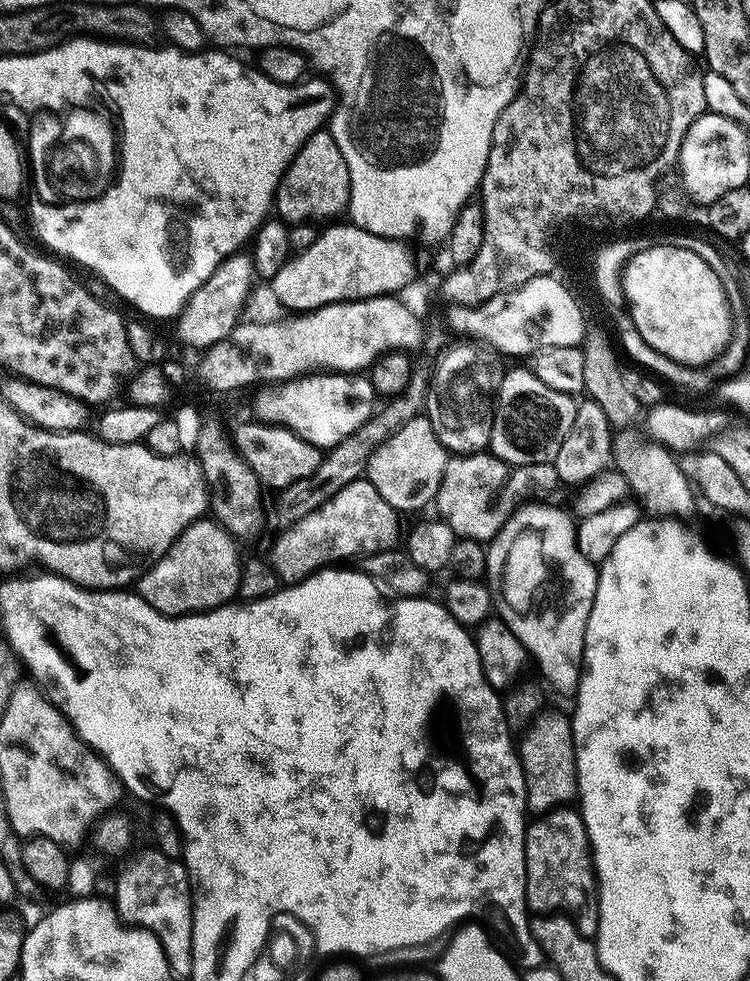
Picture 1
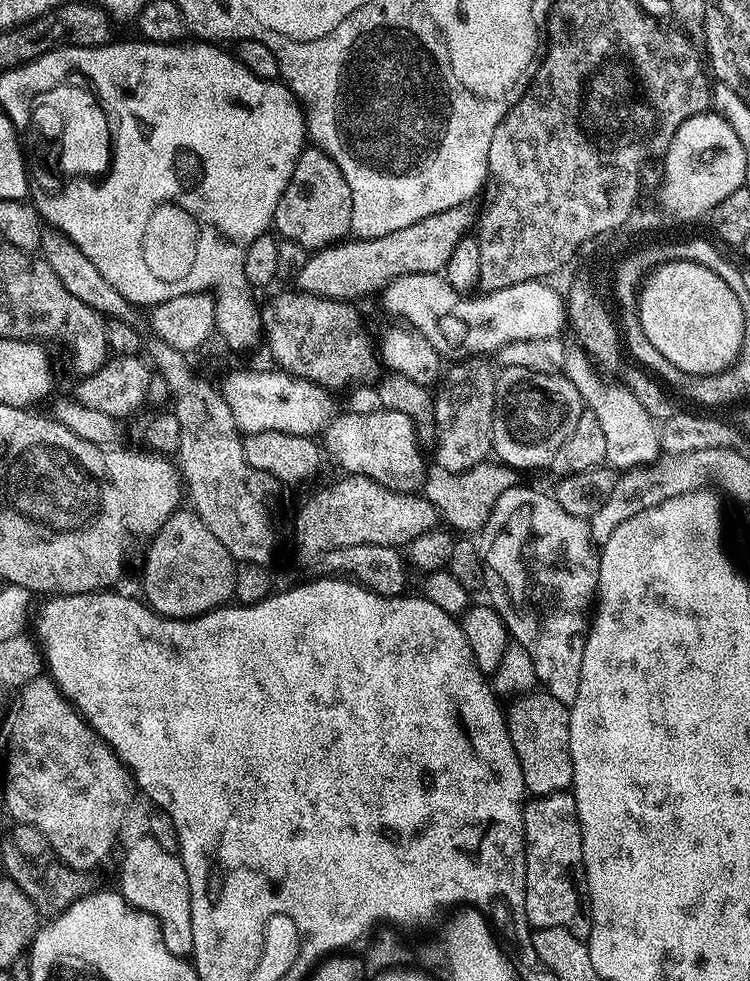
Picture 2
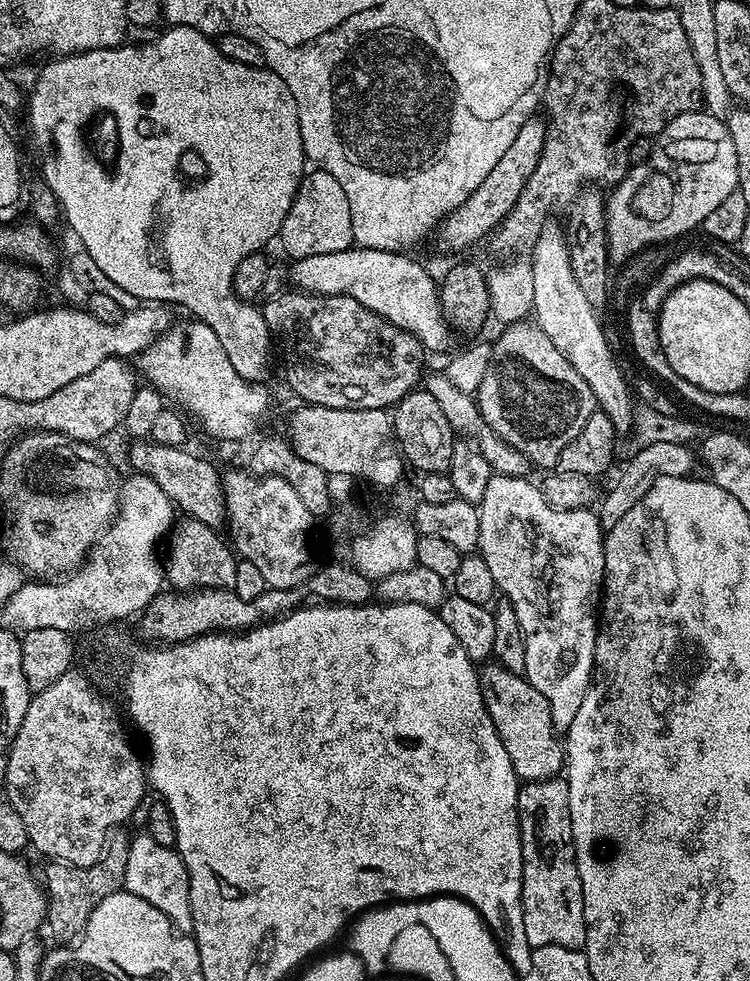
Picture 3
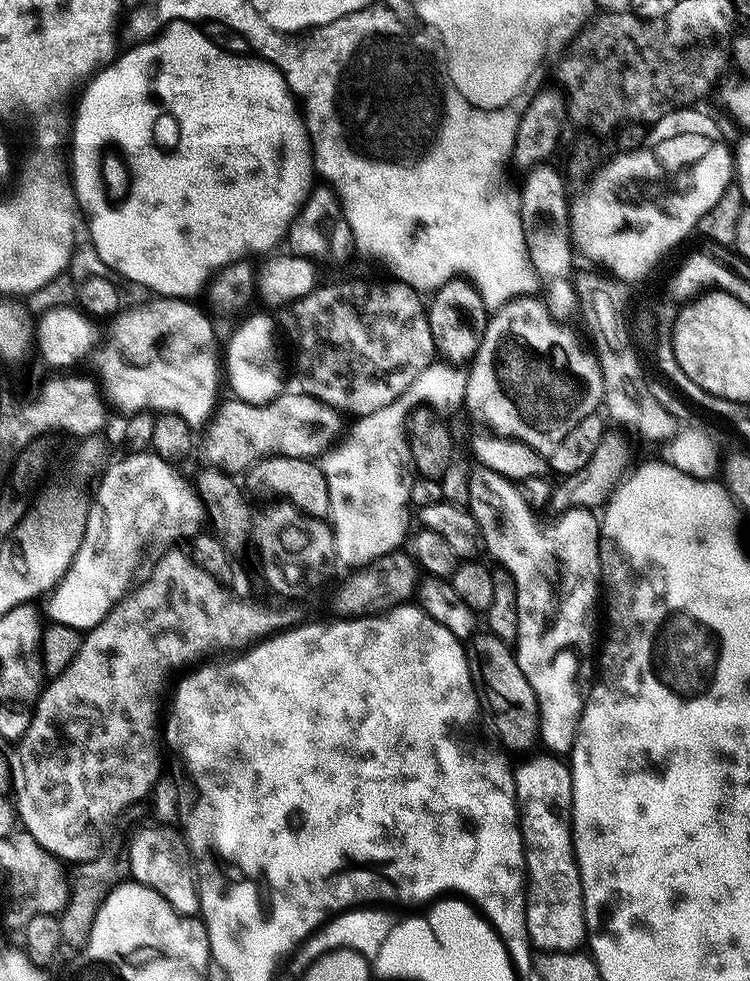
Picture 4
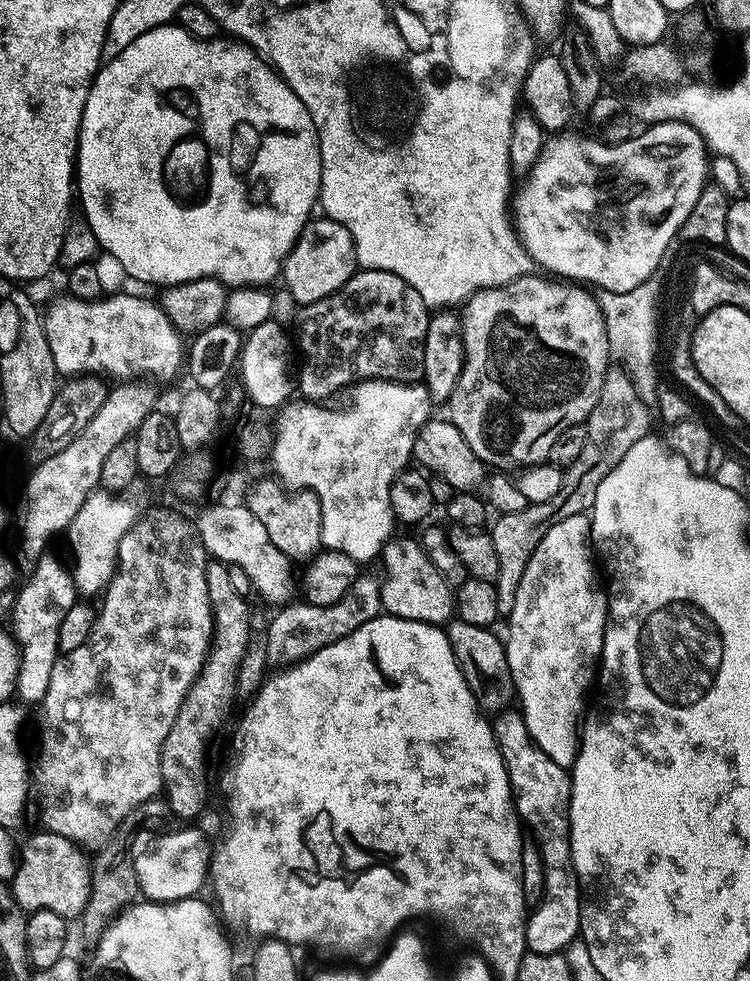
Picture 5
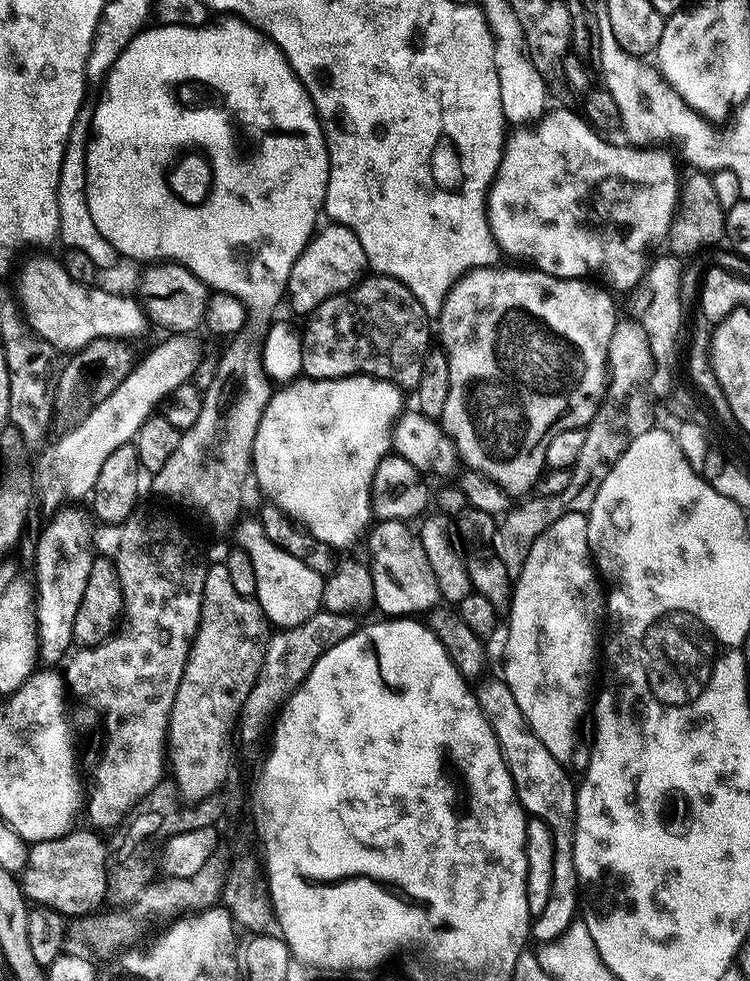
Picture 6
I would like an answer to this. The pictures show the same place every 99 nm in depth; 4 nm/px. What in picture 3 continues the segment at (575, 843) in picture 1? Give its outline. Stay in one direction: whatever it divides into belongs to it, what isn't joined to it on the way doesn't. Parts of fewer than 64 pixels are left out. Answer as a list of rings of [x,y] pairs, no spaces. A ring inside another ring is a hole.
[[[564,778],[529,780],[521,783],[518,794],[518,818],[522,842],[522,926],[526,930],[529,948],[538,946],[566,946],[583,949],[586,942],[586,918],[582,898],[582,878],[578,878],[576,851],[572,841],[570,822],[570,790]]]

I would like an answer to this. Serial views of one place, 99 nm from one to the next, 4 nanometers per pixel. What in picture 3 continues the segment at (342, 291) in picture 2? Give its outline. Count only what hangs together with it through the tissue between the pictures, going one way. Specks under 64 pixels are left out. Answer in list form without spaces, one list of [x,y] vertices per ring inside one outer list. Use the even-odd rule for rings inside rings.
[[[525,118],[518,134],[514,134],[514,142],[498,158],[498,163],[494,165],[494,170],[482,178],[482,182],[458,206],[453,212],[449,212],[440,221],[435,229],[436,248],[440,252],[460,252],[463,248],[472,248],[480,239],[491,237],[492,233],[499,228],[500,223],[514,210],[530,174],[538,166],[538,158],[542,156],[542,146],[546,142],[547,123],[543,119],[531,120]]]

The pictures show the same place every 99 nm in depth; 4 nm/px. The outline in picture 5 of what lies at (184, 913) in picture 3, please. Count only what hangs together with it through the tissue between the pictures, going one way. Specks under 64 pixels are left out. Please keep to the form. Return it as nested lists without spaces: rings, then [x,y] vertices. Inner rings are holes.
[[[180,826],[177,832],[144,832],[130,844],[130,855],[134,874],[138,878],[140,896],[149,901],[171,904],[174,900],[190,900],[197,895],[200,887],[205,887],[210,876],[210,844],[196,826]]]

